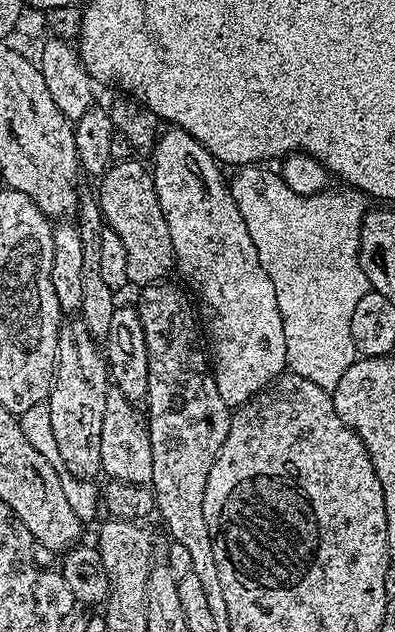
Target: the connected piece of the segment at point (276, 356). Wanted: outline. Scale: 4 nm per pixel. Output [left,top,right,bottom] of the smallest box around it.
[151,127,287,409]

